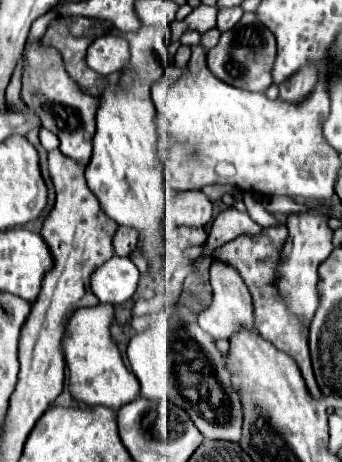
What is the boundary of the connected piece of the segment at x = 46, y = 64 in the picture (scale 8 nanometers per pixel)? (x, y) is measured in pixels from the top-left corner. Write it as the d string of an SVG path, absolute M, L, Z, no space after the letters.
M35 42L27 48L21 98L29 108L33 108L41 116L43 126L59 136L61 154L79 162L81 166L87 166L91 160L91 154L93 154L95 114L99 108L99 98L77 92L77 86L69 80L65 68L61 64L61 56L57 56L57 52L53 52L53 48L43 48L39 42Z

